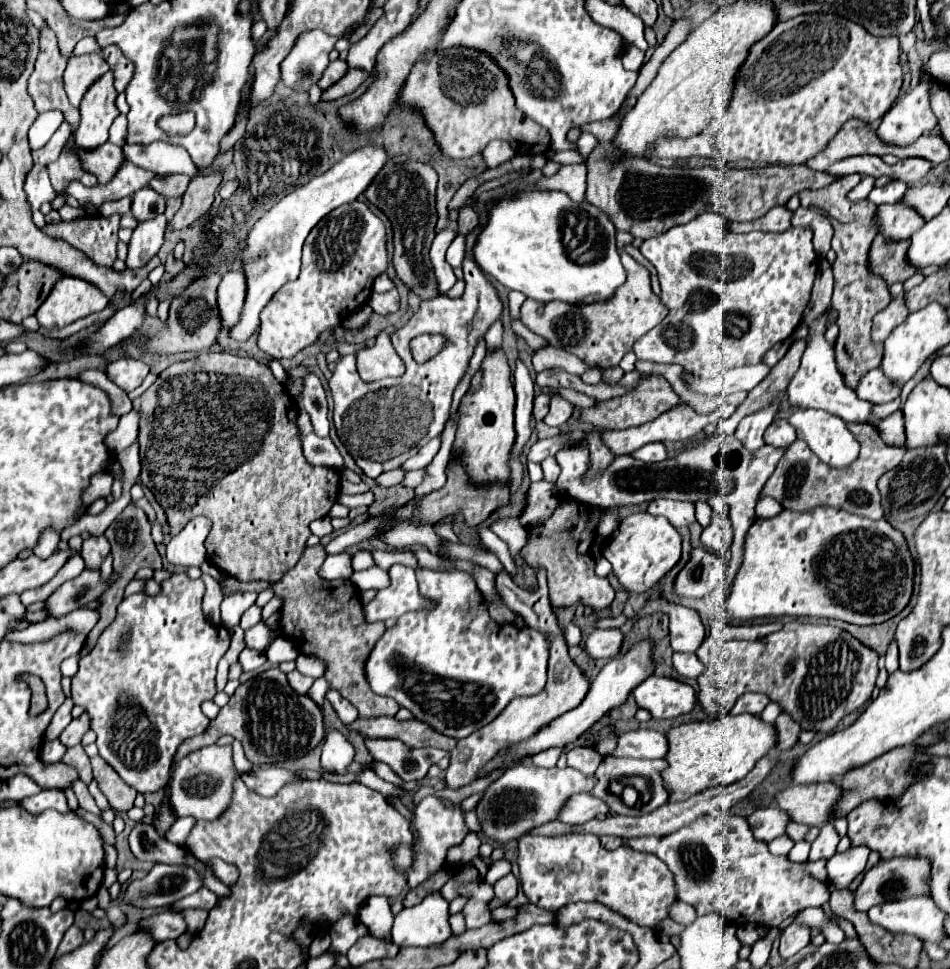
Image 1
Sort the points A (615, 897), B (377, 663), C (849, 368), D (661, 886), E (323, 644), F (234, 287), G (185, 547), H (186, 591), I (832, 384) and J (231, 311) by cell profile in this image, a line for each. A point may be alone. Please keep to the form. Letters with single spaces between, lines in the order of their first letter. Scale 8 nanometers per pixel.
A D
B
C
E
F J
G
H
I

